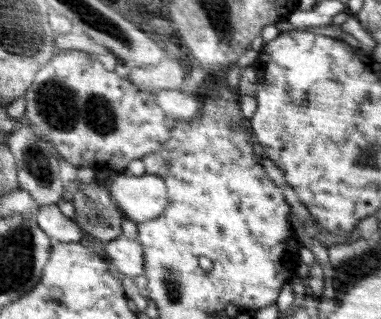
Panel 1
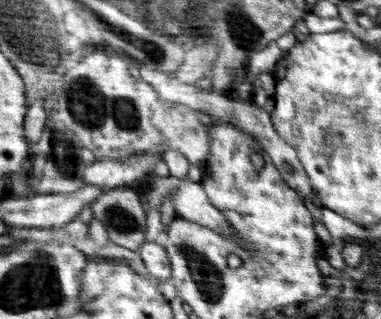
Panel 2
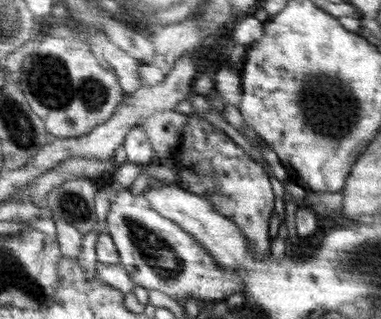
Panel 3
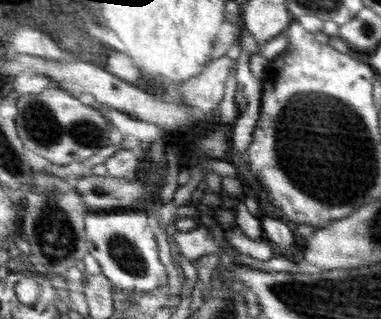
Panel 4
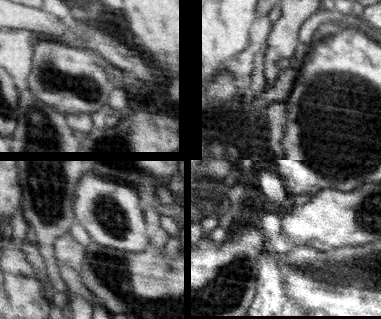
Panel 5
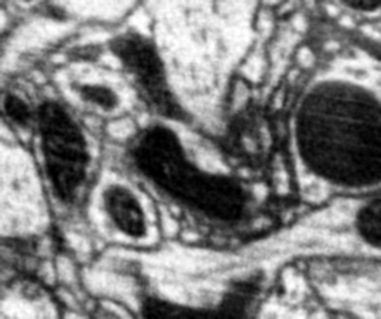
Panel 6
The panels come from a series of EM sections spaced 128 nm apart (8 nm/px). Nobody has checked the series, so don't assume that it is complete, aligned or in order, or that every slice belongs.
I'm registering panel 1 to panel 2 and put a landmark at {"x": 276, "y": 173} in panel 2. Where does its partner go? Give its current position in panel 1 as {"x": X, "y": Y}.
{"x": 251, "y": 170}

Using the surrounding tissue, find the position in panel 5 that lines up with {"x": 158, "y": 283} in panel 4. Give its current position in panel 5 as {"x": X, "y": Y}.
{"x": 151, "y": 253}

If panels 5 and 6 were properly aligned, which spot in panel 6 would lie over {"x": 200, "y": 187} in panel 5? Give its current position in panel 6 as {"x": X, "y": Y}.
{"x": 212, "y": 198}

